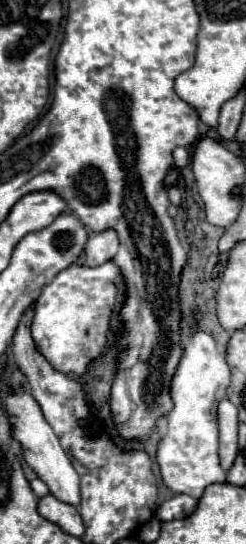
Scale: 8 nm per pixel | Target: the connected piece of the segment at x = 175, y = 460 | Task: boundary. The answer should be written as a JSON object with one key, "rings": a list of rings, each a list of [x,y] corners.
{"rings":[[[194,330],[170,380],[170,398],[174,408],[166,416],[168,432],[160,438],[156,452],[162,480],[170,492],[200,498],[206,486],[226,480],[226,472],[218,460],[216,406],[226,396],[228,384],[230,368],[226,364],[224,350],[218,348],[216,340],[208,332]]]}

